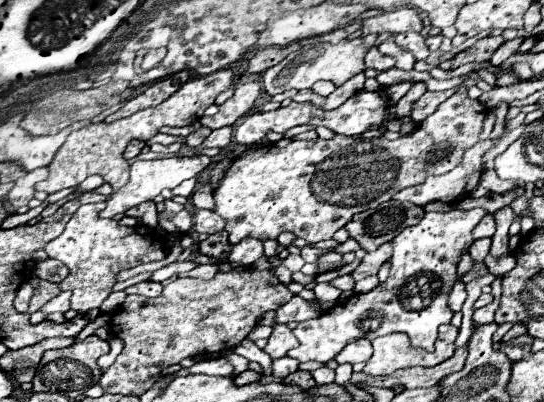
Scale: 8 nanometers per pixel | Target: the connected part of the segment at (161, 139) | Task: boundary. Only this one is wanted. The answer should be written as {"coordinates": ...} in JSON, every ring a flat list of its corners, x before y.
{"coordinates":[[158,133,153,138,151,138,149,141,147,141,146,145,149,147,155,143,169,145,169,144,172,144,174,142,185,143,185,137,173,136,173,135,164,134,164,133]]}

